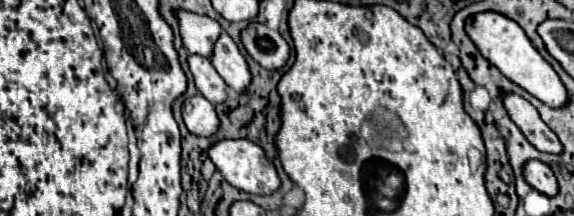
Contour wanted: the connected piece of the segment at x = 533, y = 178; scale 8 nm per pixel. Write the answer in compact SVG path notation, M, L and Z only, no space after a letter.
M528 161L528 165L524 167L524 177L526 181L538 189L540 193L548 195L548 197L554 197L558 193L558 181L556 181L556 175L554 171L542 163L542 161Z

